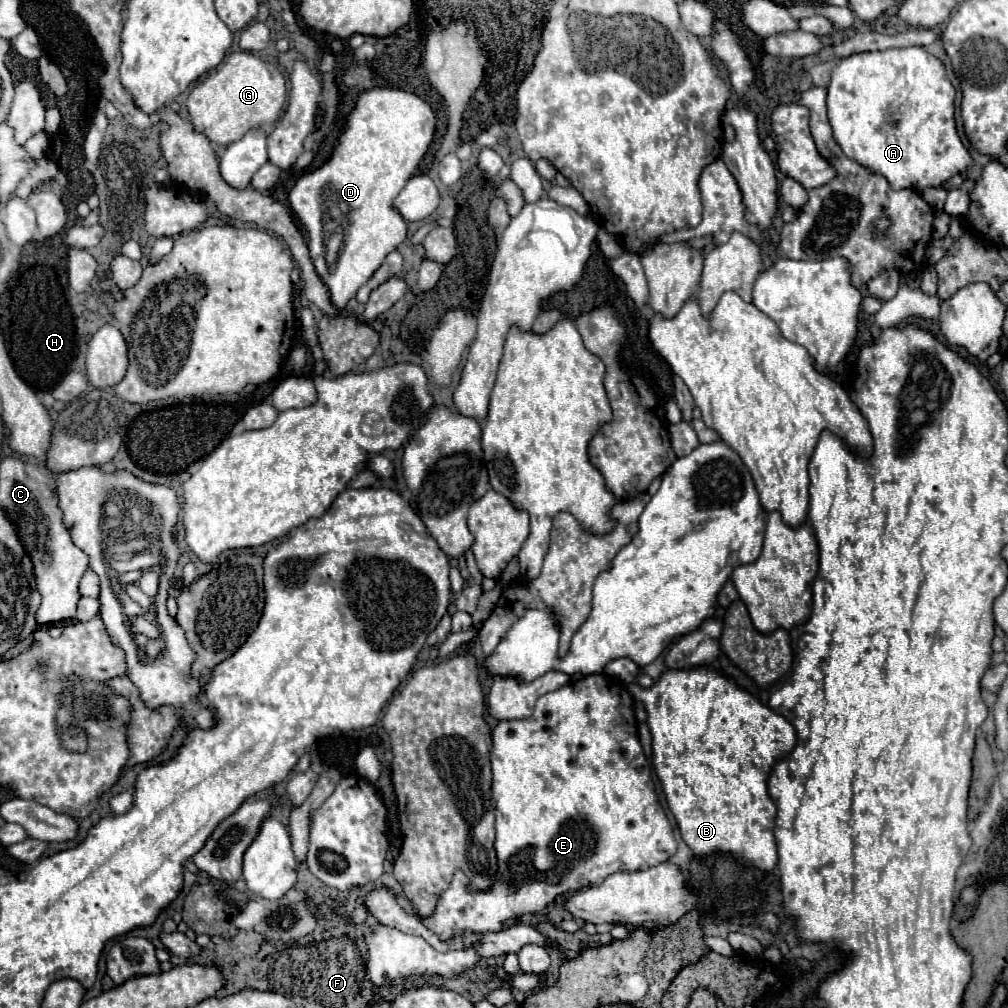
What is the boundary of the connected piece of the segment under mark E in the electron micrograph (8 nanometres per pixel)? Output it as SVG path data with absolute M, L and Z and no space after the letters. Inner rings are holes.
M590 674L576 682L570 682L554 692L548 692L546 696L538 698L534 714L530 718L522 720L500 720L498 726L492 732L494 744L490 750L490 764L492 764L492 796L496 800L496 854L498 854L498 878L494 886L488 892L468 892L466 890L466 876L462 872L454 874L454 880L450 882L448 890L442 892L440 904L430 918L422 918L432 932L436 932L442 938L454 936L462 930L476 930L476 932L498 932L502 930L502 922L508 918L534 914L542 910L548 902L552 902L556 896L566 892L576 892L584 886L598 886L602 880L614 872L638 872L648 870L652 866L658 866L660 862L666 862L672 854L676 854L676 838L672 832L672 826L658 802L654 782L652 782L652 766L646 760L640 740L638 740L638 728L636 728L636 712L632 704L632 696L626 690L626 684L614 676L608 674Z

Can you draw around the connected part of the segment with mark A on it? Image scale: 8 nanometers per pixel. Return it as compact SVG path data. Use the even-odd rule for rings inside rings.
M912 46L888 48L882 52L858 52L840 58L832 70L826 104L834 140L850 160L862 164L872 174L884 176L894 190L918 190L928 186L942 186L974 164L974 158L962 144L956 130L954 98L956 88L948 80L944 62L922 46Z

